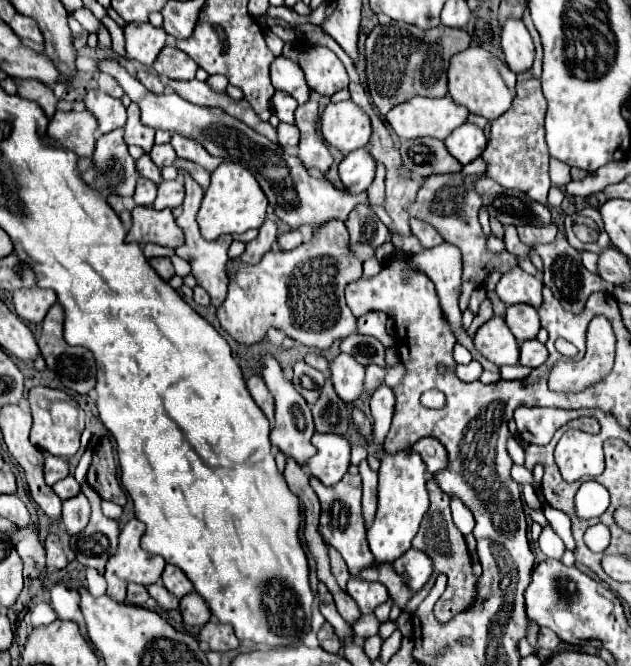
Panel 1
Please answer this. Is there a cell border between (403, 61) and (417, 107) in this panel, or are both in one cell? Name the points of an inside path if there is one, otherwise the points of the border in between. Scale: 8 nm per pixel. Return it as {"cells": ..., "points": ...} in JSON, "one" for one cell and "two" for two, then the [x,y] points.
{"cells":"two","points":[[385,118],[392,108],[408,102],[412,98],[443,98],[447,95]]}

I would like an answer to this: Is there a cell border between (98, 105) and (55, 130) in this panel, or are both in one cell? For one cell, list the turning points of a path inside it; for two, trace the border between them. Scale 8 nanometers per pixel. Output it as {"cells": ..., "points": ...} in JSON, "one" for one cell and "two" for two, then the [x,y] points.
{"cells":"two","points":[[86,109],[89,110],[93,114],[93,117],[96,117],[96,120],[98,121],[97,134]]}

